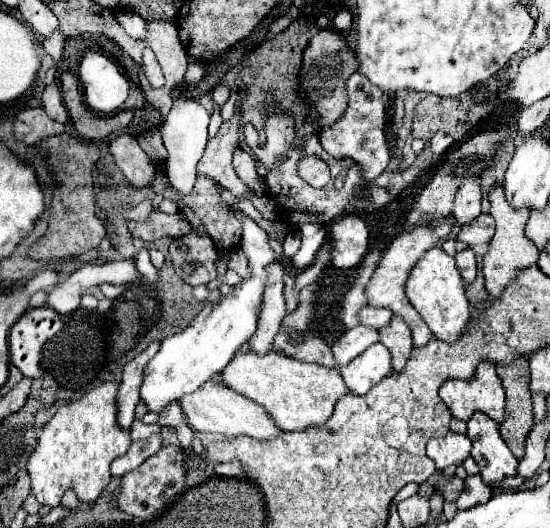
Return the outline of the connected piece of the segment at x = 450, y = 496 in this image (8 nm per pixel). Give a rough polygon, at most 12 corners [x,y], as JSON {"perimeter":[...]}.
{"perimeter":[[442,476],[438,490],[446,502],[456,502],[464,488],[458,476],[446,480]]}

